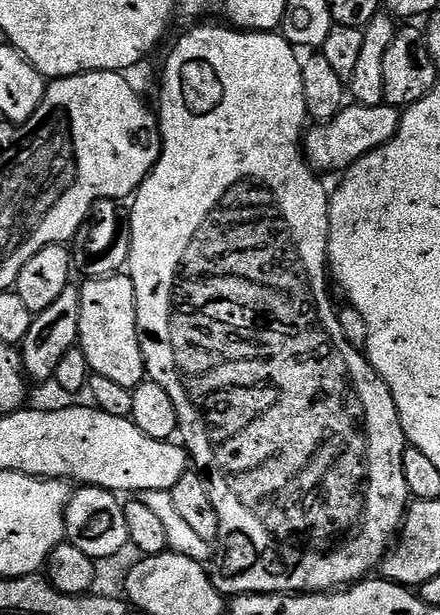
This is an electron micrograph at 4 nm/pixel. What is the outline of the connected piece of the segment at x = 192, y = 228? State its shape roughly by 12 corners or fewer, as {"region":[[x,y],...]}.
{"region":[[197,27],[128,212],[215,589],[372,576],[405,434],[281,33]]}

